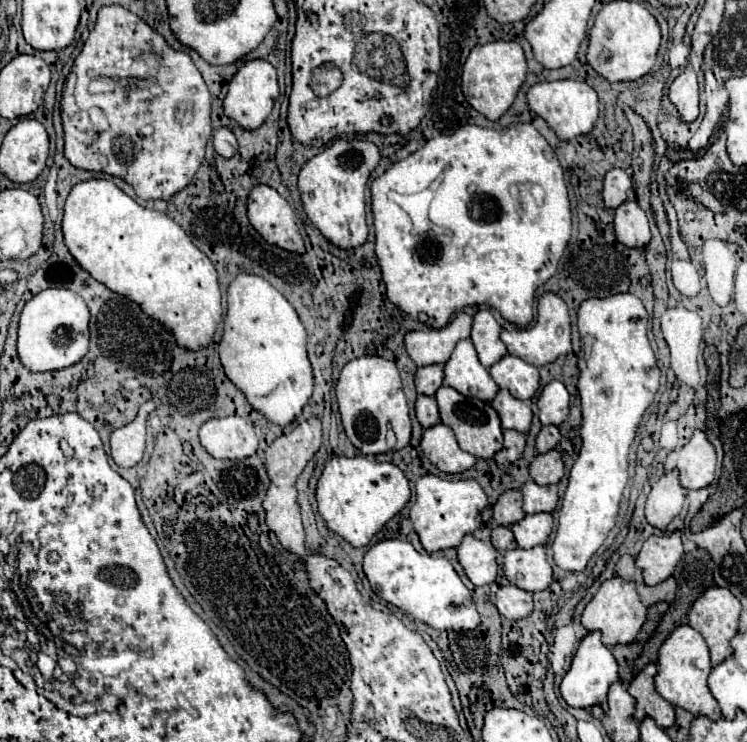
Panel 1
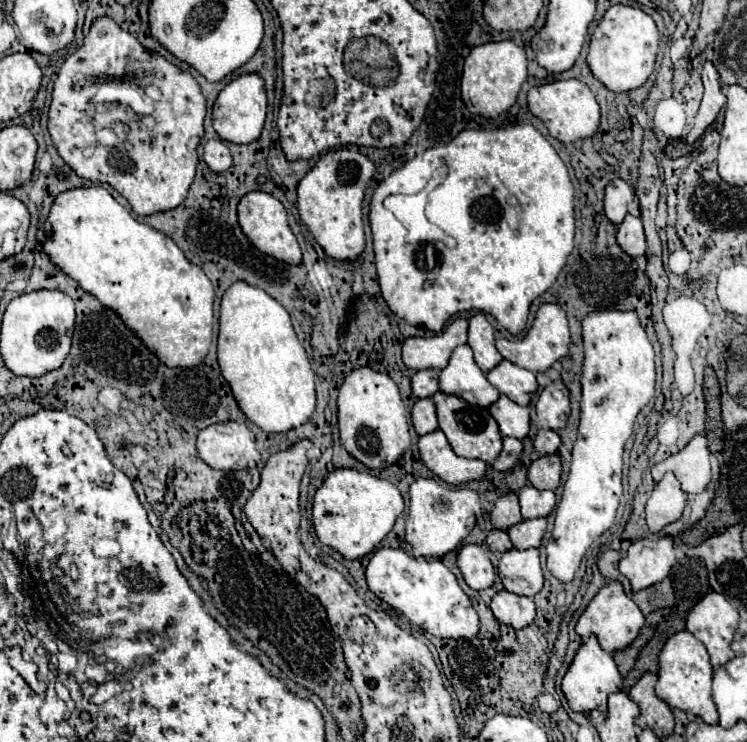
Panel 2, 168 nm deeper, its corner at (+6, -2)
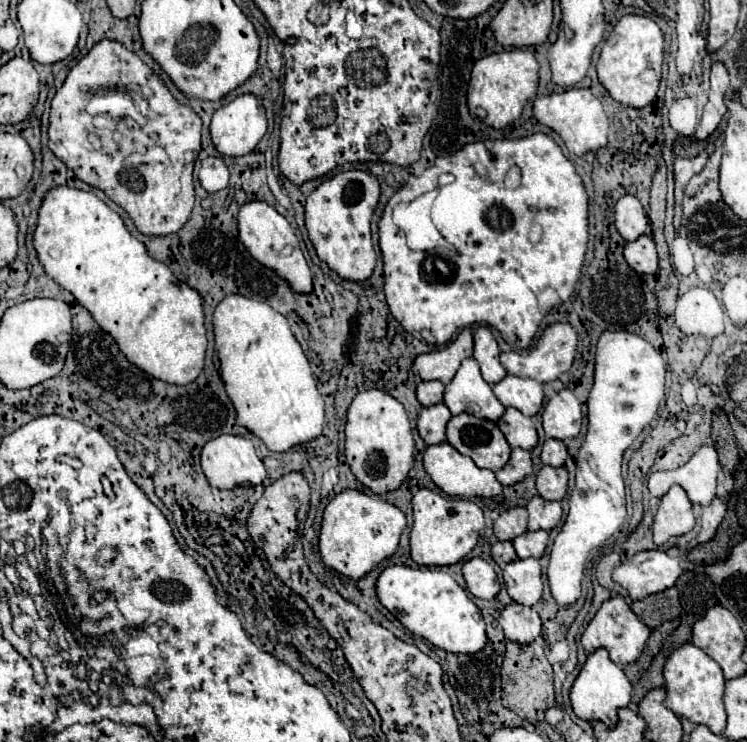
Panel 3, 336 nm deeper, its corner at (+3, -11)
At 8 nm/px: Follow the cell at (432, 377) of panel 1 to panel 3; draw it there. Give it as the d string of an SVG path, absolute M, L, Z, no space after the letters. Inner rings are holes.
M421 382L417 386L417 398L423 406L433 406L433 404L439 404L443 402L443 390L445 386L441 382Z

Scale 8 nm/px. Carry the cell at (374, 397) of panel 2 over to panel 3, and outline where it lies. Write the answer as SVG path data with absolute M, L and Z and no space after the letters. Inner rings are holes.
M383 390L359 392L347 412L345 436L345 456L349 468L365 488L383 496L405 482L415 462L415 440L407 412L399 400Z

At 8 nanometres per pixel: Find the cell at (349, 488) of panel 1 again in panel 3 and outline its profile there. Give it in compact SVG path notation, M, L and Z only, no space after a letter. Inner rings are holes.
M343 490L327 504L323 512L323 524L319 534L321 560L329 568L353 580L359 580L397 552L399 538L405 526L405 514L397 506L385 502L379 496L369 496L359 490Z

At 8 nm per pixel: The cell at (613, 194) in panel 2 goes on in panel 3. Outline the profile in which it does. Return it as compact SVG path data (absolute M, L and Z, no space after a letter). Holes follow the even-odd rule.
M623 196L617 202L615 208L615 226L619 230L619 234L627 240L633 242L643 234L649 234L649 218L647 212L643 210L641 202L635 196Z

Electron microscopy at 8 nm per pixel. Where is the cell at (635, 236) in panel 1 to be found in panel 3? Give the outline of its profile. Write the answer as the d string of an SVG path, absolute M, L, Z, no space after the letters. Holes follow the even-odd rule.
M639 236L635 242L627 242L625 260L639 274L657 274L659 272L655 242L649 236Z

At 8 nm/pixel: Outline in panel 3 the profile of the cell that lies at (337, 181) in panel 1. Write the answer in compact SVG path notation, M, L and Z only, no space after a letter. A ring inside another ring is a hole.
M363 170L339 172L315 188L305 204L305 226L317 256L343 280L365 282L375 270L371 216L379 204L379 182Z

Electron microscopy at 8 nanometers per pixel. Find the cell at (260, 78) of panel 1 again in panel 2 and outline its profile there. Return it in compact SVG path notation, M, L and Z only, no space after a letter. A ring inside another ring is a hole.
M246 73L232 79L218 95L212 111L212 127L220 139L230 143L252 143L260 137L266 119L266 87L258 73Z

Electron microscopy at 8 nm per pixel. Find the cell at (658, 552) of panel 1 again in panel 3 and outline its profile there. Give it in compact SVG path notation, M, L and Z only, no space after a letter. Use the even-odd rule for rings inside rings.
M643 550L631 560L625 560L615 568L613 580L621 584L631 600L643 600L649 594L663 592L675 586L677 578L683 574L679 566L679 550Z

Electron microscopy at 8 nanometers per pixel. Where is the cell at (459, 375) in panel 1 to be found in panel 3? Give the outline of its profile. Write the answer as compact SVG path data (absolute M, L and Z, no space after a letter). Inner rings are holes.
M475 358L463 360L455 378L445 386L443 402L451 414L479 410L479 418L491 422L497 422L505 412L505 406L495 398L491 386L483 380Z

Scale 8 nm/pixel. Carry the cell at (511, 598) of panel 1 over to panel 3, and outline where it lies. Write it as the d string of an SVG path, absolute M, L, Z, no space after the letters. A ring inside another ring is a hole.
M511 602L509 606L505 606L499 618L499 624L505 636L517 644L529 644L541 634L539 614L533 608L521 606L517 602Z

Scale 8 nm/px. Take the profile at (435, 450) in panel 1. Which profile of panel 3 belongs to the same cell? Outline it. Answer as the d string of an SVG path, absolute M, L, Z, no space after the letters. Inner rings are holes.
M449 442L427 446L427 450L423 454L423 466L425 466L425 472L431 476L431 480L449 496L491 498L491 496L499 496L503 492L503 486L499 484L499 480L495 478L495 474L491 470L475 466L475 462L469 456L463 456L461 452L457 452Z

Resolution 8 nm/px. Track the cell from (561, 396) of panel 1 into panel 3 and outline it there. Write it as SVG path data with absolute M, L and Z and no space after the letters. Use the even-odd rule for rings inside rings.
M571 390L557 392L543 410L543 430L549 438L565 440L575 438L581 430L581 402Z

